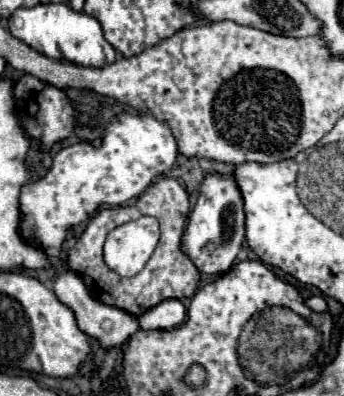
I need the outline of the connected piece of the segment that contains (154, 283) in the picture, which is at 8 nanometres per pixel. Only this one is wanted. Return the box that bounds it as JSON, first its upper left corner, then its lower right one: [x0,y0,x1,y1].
[68,177,200,317]

